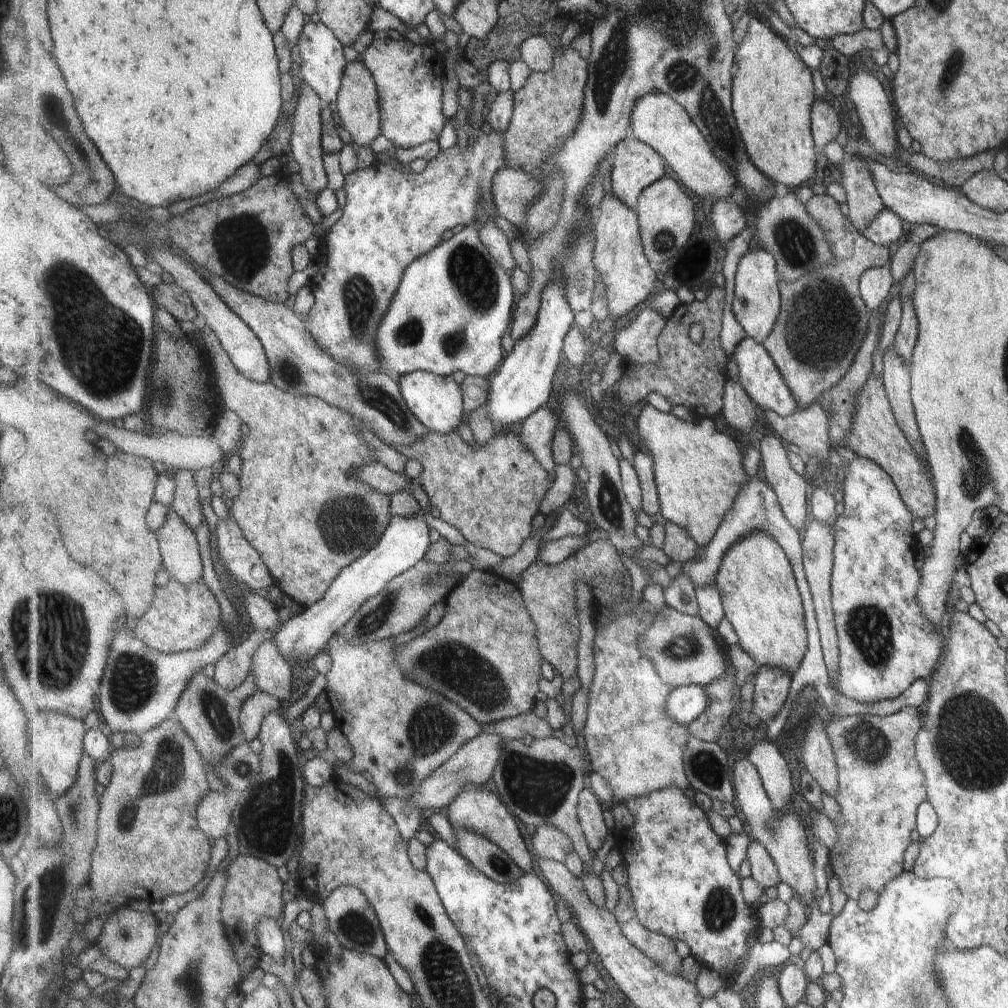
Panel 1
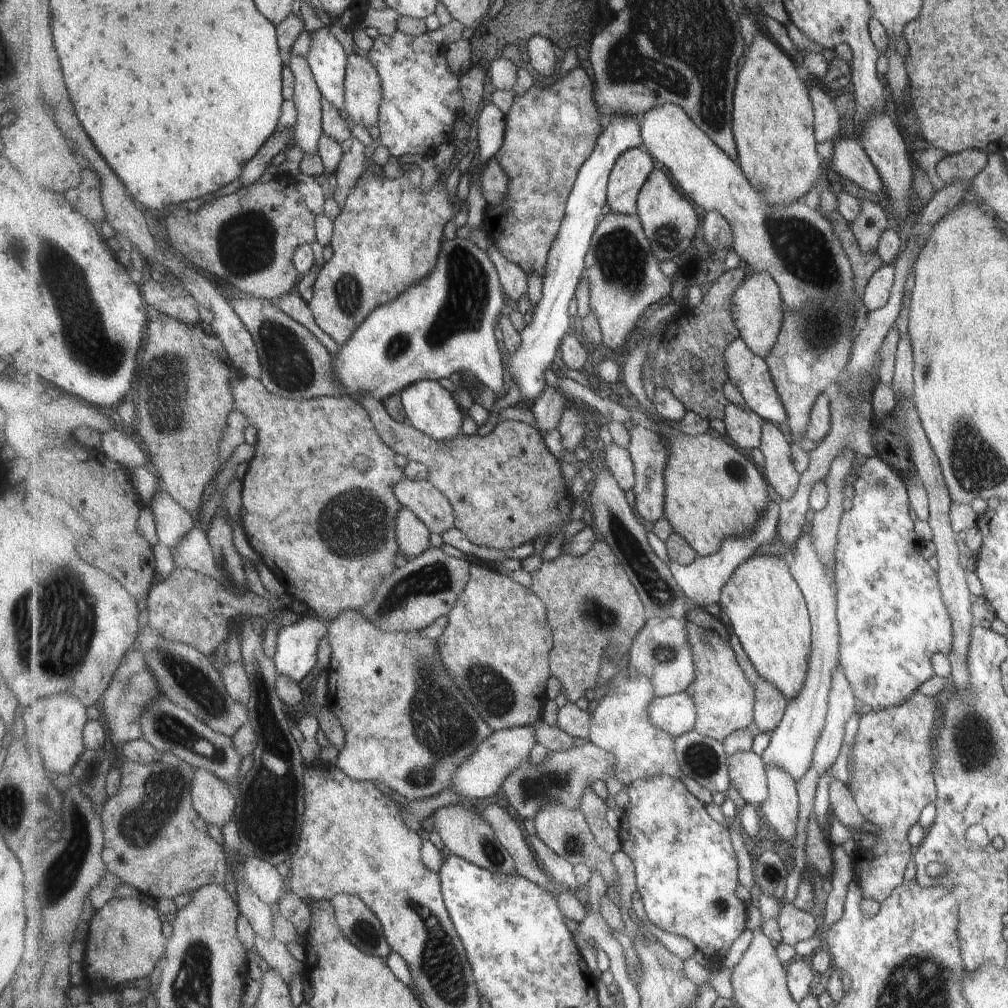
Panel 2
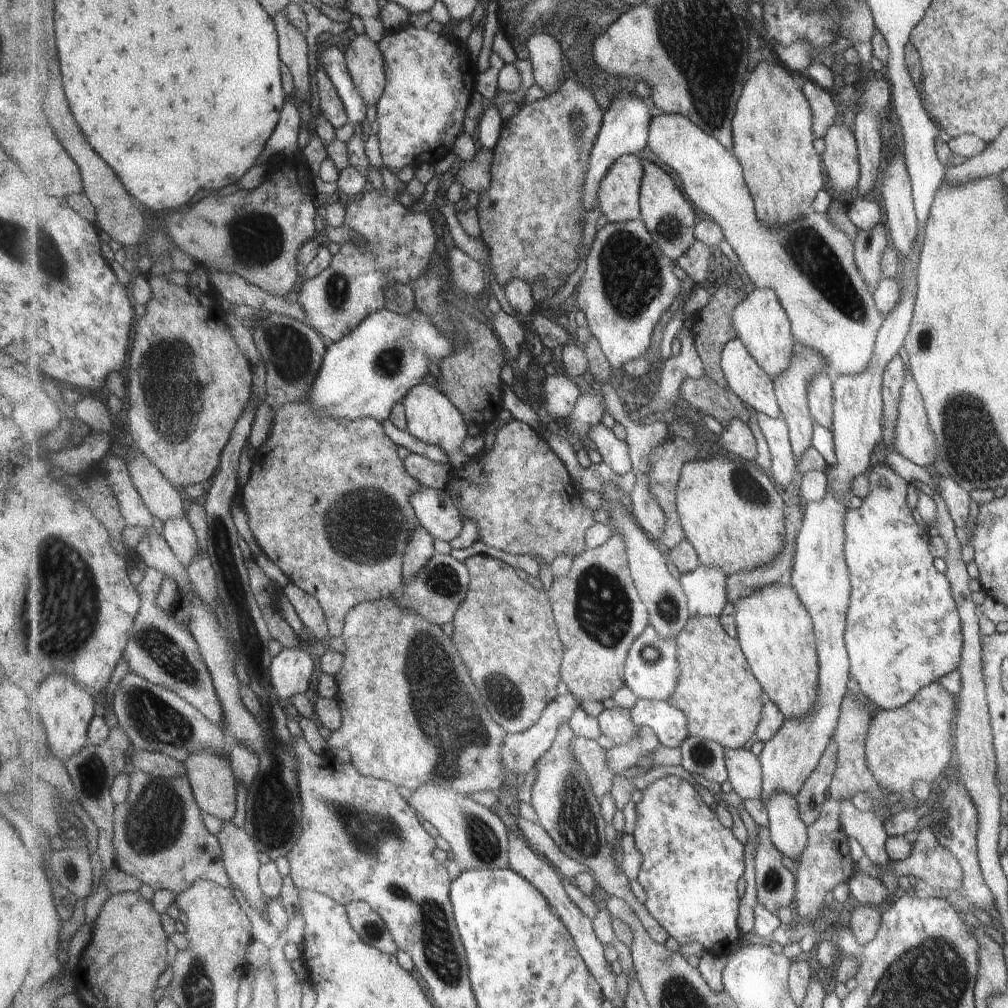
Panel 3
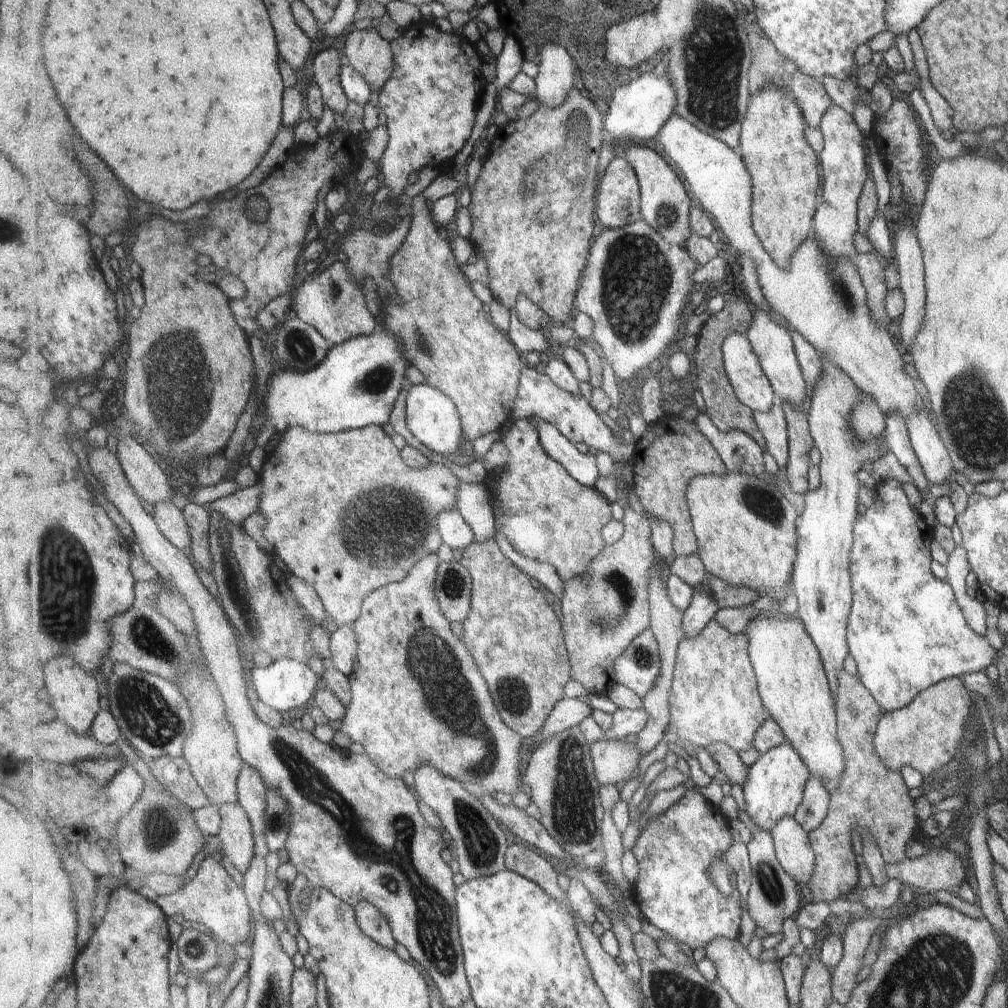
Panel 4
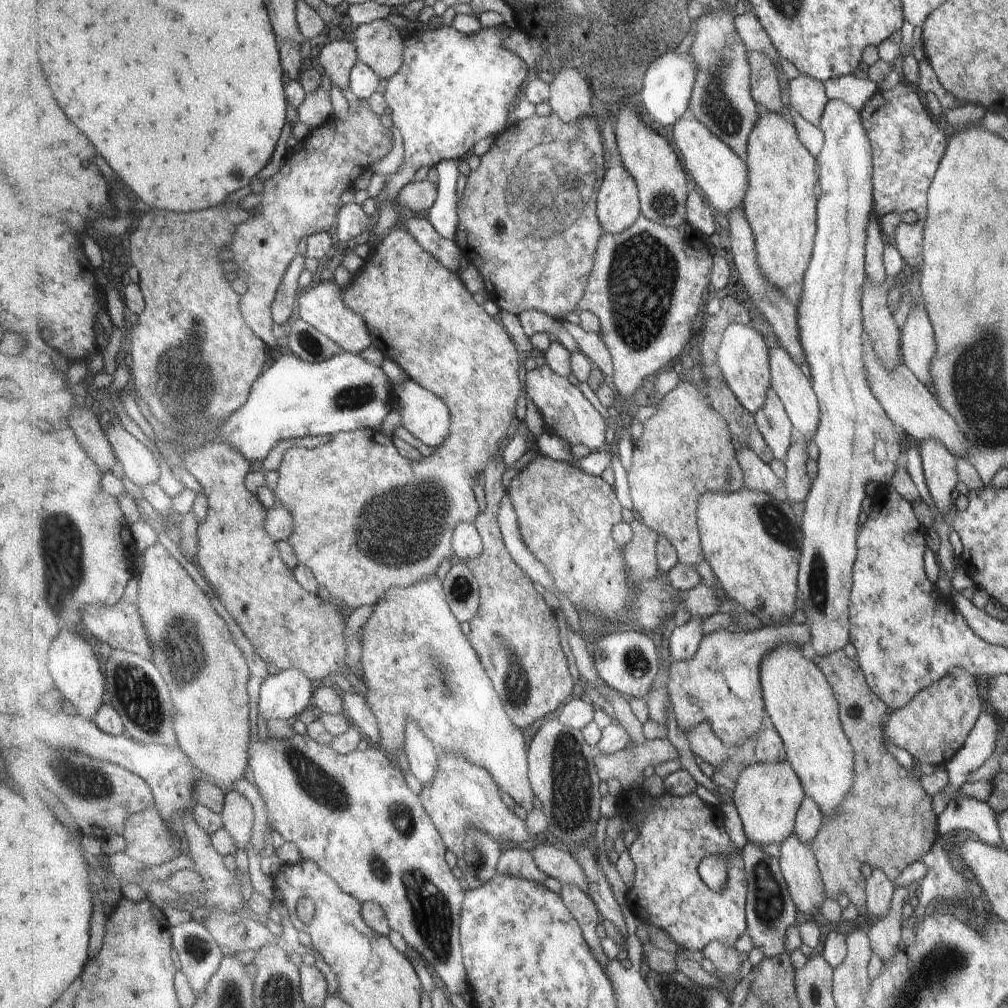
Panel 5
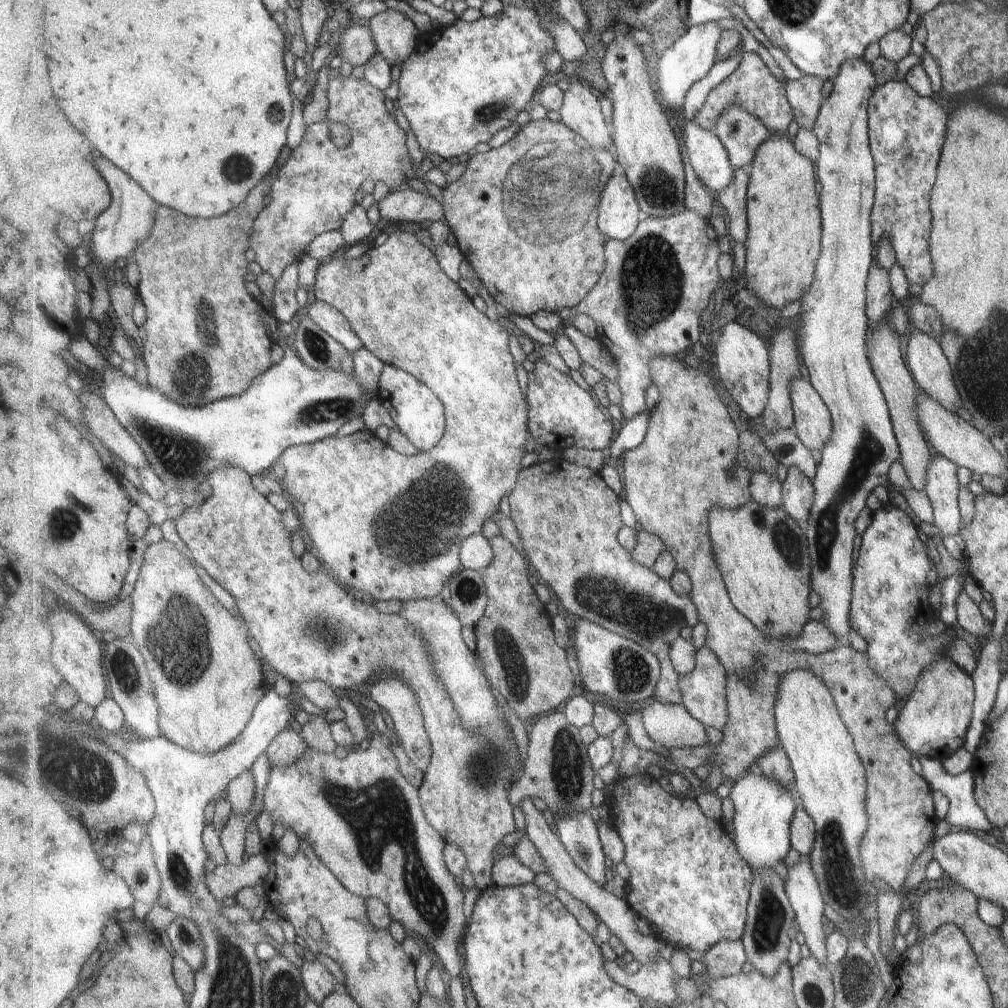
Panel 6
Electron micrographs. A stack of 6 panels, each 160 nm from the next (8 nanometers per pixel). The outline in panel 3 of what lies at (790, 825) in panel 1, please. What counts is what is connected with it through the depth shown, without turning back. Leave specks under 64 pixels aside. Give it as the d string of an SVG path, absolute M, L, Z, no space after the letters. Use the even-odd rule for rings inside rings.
M725 747L729 782L733 791L743 800L759 799L763 796L763 766L758 756L748 748Z

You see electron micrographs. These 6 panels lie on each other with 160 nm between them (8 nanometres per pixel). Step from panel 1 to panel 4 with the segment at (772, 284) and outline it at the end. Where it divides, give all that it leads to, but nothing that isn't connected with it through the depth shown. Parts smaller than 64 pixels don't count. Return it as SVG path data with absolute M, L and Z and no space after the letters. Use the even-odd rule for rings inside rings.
M757 309L753 315L753 324L747 330L746 336L753 346L755 354L758 354L763 371L767 374L767 379L770 380L779 399L782 402L789 402L793 406L802 407L807 400L807 383L803 378L802 367L799 366L793 336L789 334L787 328L784 328L787 324L780 315L773 316L765 310Z

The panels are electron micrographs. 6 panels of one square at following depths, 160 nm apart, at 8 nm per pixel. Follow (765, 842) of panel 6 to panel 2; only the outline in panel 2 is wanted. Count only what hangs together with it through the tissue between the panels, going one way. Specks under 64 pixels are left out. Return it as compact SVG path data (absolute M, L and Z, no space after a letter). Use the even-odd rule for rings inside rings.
M809 527L807 532L803 532L801 538L797 540L796 548L797 556L792 557L790 568L799 587L802 588L812 623L812 654L809 673L803 690L797 694L797 698L793 698L789 702L781 724L773 733L769 734L770 744L764 750L762 760L766 766L771 766L771 764L781 766L799 783L813 765L813 754L817 742L819 742L819 734L827 713L827 696L829 688L831 688L831 672L839 664L839 641L833 577L819 562L819 554L817 554L815 544L813 544L813 528Z

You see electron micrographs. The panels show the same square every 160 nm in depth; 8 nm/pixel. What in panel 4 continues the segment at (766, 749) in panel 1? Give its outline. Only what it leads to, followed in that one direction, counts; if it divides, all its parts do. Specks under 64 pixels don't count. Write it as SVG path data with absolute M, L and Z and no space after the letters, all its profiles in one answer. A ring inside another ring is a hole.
M783 816L771 830L778 860L802 886L815 872L815 852L809 842L809 832L793 816Z

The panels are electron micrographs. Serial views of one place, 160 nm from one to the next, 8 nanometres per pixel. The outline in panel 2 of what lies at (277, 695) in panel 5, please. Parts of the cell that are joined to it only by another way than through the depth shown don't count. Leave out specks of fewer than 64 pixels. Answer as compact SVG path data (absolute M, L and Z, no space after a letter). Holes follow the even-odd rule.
M288 618L278 632L274 662L278 674L285 674L295 682L305 680L305 676L318 662L318 650L323 638L328 638L327 618Z

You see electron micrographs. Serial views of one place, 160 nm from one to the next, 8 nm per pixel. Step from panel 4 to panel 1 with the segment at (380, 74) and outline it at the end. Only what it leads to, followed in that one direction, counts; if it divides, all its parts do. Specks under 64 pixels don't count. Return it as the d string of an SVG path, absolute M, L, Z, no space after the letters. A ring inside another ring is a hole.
M356 60L349 63L343 76L342 87L338 95L337 108L341 119L341 125L351 137L351 142L357 146L368 146L382 135L382 112L380 110L380 98L378 86L373 74L367 70L363 62Z

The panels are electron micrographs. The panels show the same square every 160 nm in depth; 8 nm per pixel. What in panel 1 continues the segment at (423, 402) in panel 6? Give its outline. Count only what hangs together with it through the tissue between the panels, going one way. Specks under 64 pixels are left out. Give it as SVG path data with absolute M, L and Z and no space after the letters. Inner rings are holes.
M392 371L385 372L397 380L407 407L429 431L449 435L464 422L463 392L460 388L461 385L457 384L451 375L443 377L426 371L416 371L409 375L399 375Z

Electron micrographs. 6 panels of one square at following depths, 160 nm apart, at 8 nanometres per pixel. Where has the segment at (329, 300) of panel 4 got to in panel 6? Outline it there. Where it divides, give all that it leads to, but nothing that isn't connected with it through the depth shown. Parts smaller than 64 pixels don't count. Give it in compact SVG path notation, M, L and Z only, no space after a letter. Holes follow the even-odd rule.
M316 300L309 306L308 315L323 327L337 342L343 343L350 352L362 349L364 344L346 316L333 305Z

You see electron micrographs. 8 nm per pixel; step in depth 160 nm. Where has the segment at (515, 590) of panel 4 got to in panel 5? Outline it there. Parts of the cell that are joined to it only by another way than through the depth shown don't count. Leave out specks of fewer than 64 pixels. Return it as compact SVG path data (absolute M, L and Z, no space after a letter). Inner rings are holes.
M501 457L494 459L488 465L485 478L482 479L486 498L486 509L475 519L475 528L480 532L484 542L484 551L473 560L465 562L478 578L481 590L481 606L474 620L469 624L468 638L475 650L479 650L479 658L483 658L483 666L487 666L487 674L495 682L495 690L499 690L510 719L515 726L527 728L537 720L545 720L556 716L561 706L571 700L573 694L573 678L569 672L567 656L563 654L559 640L559 622L555 611L545 605L545 598L533 586L533 579L515 562L508 552L499 524L498 514L503 497L509 492L503 487L505 462Z

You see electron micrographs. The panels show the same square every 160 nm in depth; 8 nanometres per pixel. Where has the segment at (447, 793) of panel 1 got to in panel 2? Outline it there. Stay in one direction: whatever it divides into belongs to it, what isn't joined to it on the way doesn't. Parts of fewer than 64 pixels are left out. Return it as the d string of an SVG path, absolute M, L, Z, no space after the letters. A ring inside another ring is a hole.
M533 725L493 731L487 740L479 744L475 754L471 754L459 766L459 770L453 776L451 789L467 800L485 800L485 798L488 800L490 796L499 792L499 788L503 787L503 782L513 770L517 770L525 760L530 760L535 744L537 744L537 736L535 736Z

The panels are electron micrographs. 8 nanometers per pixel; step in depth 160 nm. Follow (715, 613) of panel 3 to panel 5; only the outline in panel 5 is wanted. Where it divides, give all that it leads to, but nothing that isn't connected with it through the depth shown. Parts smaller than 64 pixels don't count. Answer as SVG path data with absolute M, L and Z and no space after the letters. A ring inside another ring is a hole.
M691 616L687 624L672 630L669 638L671 660L690 661L699 650L704 639L703 621L701 617Z

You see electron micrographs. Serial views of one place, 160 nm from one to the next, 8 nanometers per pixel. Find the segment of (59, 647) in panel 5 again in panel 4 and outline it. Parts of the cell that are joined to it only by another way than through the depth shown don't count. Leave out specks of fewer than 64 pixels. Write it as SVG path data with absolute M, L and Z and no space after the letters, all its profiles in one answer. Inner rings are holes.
M59 656L51 660L45 668L45 674L47 674L46 699L51 706L50 717L59 718L66 722L67 726L73 726L79 734L89 733L101 710L99 704L101 692L95 676L85 672L85 669L79 666L79 662L71 656Z

